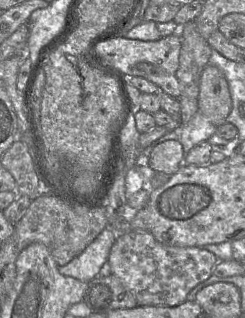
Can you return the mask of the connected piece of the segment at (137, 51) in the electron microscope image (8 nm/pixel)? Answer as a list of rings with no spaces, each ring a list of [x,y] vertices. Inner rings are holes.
[[[179,32],[162,37],[157,41],[141,41],[127,39],[126,37],[116,37],[100,42],[91,54],[91,58],[96,63],[108,65],[118,71],[125,73],[128,77],[141,77],[157,85],[160,91],[168,95],[179,98],[181,95],[181,84],[176,72],[179,68],[179,57],[182,47]],[[139,62],[148,62],[154,65],[154,73],[145,73],[137,69]]]

